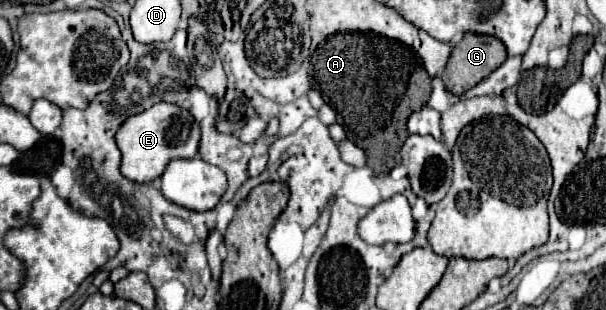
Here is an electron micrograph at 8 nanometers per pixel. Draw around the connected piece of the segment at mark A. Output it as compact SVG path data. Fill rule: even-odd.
M347 32L323 40L311 56L311 64L315 86L335 108L347 140L365 152L367 166L375 174L387 174L401 162L399 150L409 135L407 121L411 113L417 111L411 108L409 96L403 96L415 66L413 50L397 40L383 40L379 34L351 36L351 32Z

